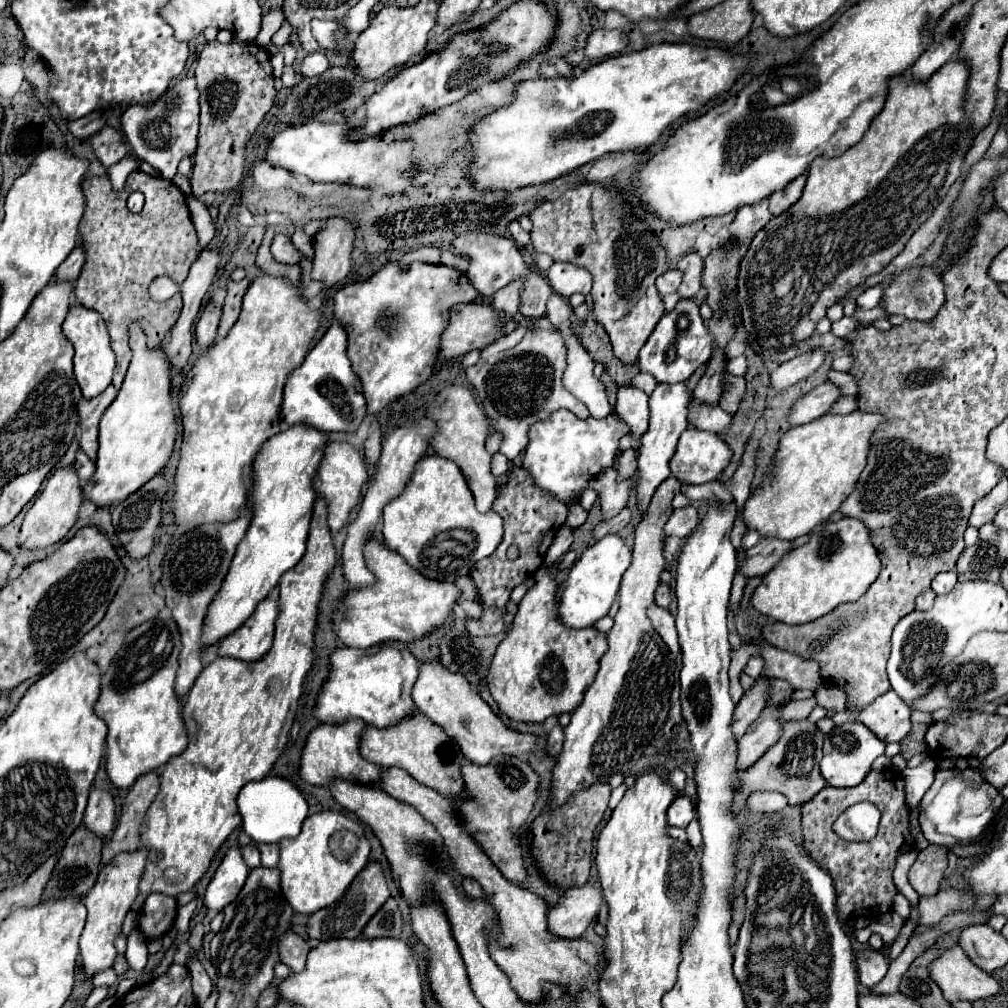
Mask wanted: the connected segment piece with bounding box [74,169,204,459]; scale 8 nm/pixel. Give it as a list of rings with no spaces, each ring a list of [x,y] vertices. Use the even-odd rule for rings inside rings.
[[[138,169],[128,175],[122,191],[112,189],[108,175],[88,177],[82,183],[82,191],[86,197],[86,211],[78,231],[86,261],[74,285],[74,293],[84,307],[94,309],[102,315],[110,331],[112,349],[116,351],[116,369],[110,387],[102,395],[94,399],[82,399],[78,403],[82,427],[80,447],[90,459],[96,459],[100,417],[104,415],[106,407],[114,401],[132,359],[132,351],[128,345],[130,325],[136,323],[146,333],[148,347],[156,349],[164,343],[166,335],[180,317],[182,293],[176,293],[168,301],[156,303],[148,295],[148,285],[158,275],[168,275],[174,283],[180,285],[188,277],[192,263],[204,249],[198,245],[198,235],[186,205],[186,195],[164,177],[152,177]],[[132,191],[142,191],[146,197],[146,203],[140,213],[130,213],[126,207],[126,195],[130,195]]]

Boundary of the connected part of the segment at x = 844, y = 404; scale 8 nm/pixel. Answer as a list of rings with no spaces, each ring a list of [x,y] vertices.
[[[838,397],[828,413],[832,415],[846,415],[856,409],[856,397]]]

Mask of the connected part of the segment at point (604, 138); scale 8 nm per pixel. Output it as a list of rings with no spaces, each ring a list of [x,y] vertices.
[[[662,43],[662,45],[652,45],[648,49],[642,51],[634,51],[634,53],[626,53],[626,55],[618,55],[618,57],[610,57],[606,61],[600,61],[596,65],[592,65],[590,69],[586,69],[580,77],[560,77],[560,79],[544,79],[544,77],[536,77],[536,79],[528,79],[528,81],[520,81],[516,85],[516,93],[512,103],[496,109],[494,113],[478,119],[472,123],[470,127],[470,139],[468,139],[468,151],[472,153],[472,165],[468,169],[470,181],[474,185],[474,189],[478,191],[514,191],[514,189],[522,189],[522,187],[530,187],[530,185],[544,185],[548,181],[554,181],[562,175],[568,175],[572,171],[576,171],[578,167],[582,167],[588,161],[594,161],[606,153],[614,153],[614,151],[634,151],[634,149],[646,149],[648,145],[656,143],[658,137],[662,135],[662,131],[666,131],[678,117],[692,113],[696,109],[700,109],[708,99],[718,97],[722,93],[726,93],[736,77],[748,69],[748,63],[752,59],[748,57],[734,57],[726,51],[720,49],[702,49],[702,47],[694,47],[694,45],[674,45],[674,43]]]

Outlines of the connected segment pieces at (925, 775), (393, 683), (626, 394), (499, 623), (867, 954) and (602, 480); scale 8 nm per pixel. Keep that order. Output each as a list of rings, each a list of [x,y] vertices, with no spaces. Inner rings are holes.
[[[926,757],[916,769],[904,769],[904,781],[906,781],[906,801],[908,805],[918,805],[922,795],[930,789],[930,783],[934,781],[936,773],[936,761],[932,757]]]
[[[386,641],[368,649],[338,647],[330,653],[330,673],[316,699],[314,717],[320,723],[342,723],[348,717],[360,717],[366,725],[390,727],[408,717],[410,691],[418,677],[418,659],[398,641]]]
[[[620,387],[614,413],[630,427],[632,435],[632,449],[638,449],[642,435],[646,433],[650,409],[648,409],[648,395],[634,387]]]
[[[524,467],[512,469],[508,481],[500,489],[498,499],[494,501],[494,511],[498,511],[504,519],[504,541],[498,551],[478,561],[470,571],[470,577],[478,587],[478,599],[482,599],[482,619],[466,619],[466,629],[474,637],[498,635],[504,629],[502,615],[506,611],[506,601],[512,589],[534,577],[538,567],[542,567],[544,555],[552,545],[556,531],[564,525],[568,517],[566,503],[558,503],[558,499],[554,499],[554,495],[548,495],[546,491],[538,491],[538,487],[534,487],[534,481],[530,479],[530,473]],[[512,543],[520,549],[520,557],[516,561],[510,561],[506,557],[506,549]]]
[[[860,949],[854,953],[854,961],[858,971],[858,981],[868,989],[874,987],[888,971],[888,959],[880,951]]]
[[[606,469],[600,475],[596,475],[590,481],[590,487],[596,489],[598,497],[600,497],[600,505],[602,505],[602,519],[612,519],[614,515],[618,515],[626,503],[628,503],[628,495],[632,491],[632,481],[616,481],[618,473],[616,469]]]

